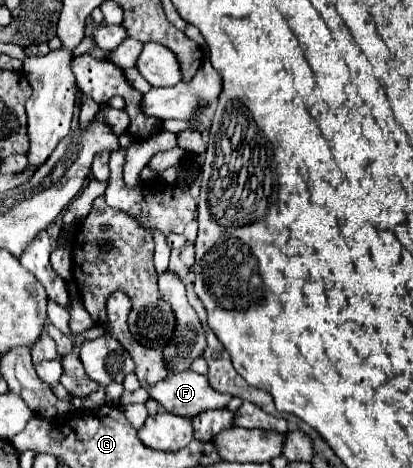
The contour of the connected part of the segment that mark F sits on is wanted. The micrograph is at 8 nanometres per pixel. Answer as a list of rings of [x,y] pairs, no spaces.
[[[192,369],[168,375],[164,381],[148,387],[150,399],[158,401],[168,413],[194,417],[204,409],[224,409],[232,397],[212,391],[208,379]]]

